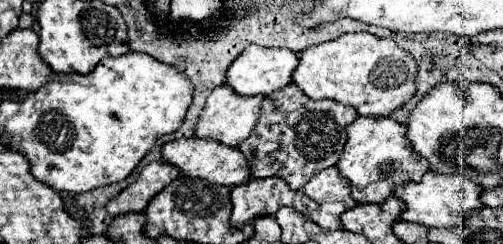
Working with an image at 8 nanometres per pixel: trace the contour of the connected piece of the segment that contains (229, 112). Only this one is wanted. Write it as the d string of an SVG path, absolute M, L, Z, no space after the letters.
M221 85L207 99L207 105L205 105L203 115L199 119L195 135L201 139L215 139L227 147L237 147L255 129L255 125L259 121L261 103L263 103L263 97L243 97L243 95L235 93L229 85Z

